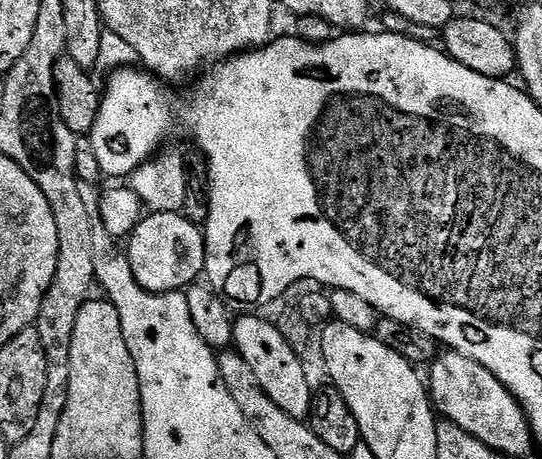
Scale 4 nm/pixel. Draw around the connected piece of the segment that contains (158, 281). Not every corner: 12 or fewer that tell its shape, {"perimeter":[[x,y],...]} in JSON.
{"perimeter":[[183,213],[145,214],[126,240],[147,291],[204,275],[204,232]]}

